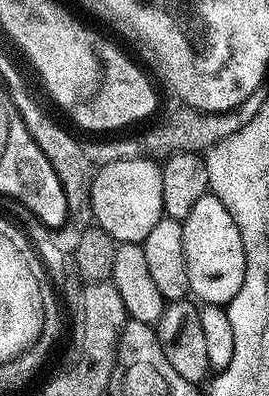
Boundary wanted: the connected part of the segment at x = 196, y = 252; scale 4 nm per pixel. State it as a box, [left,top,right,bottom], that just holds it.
[183,191,245,307]

